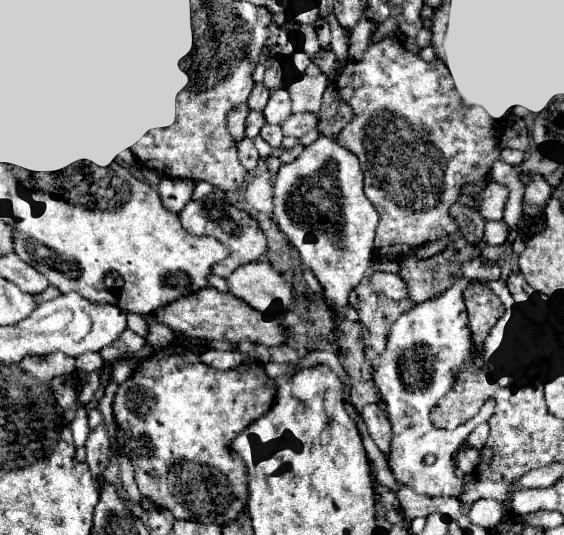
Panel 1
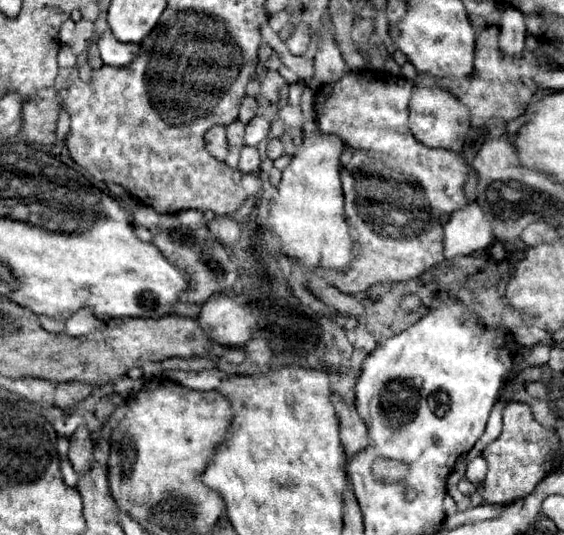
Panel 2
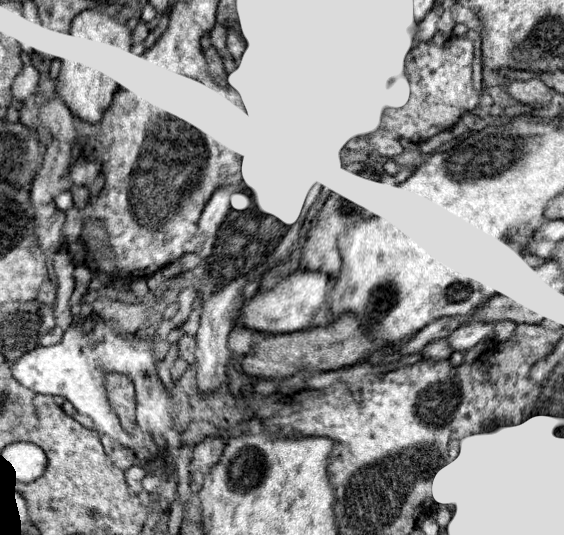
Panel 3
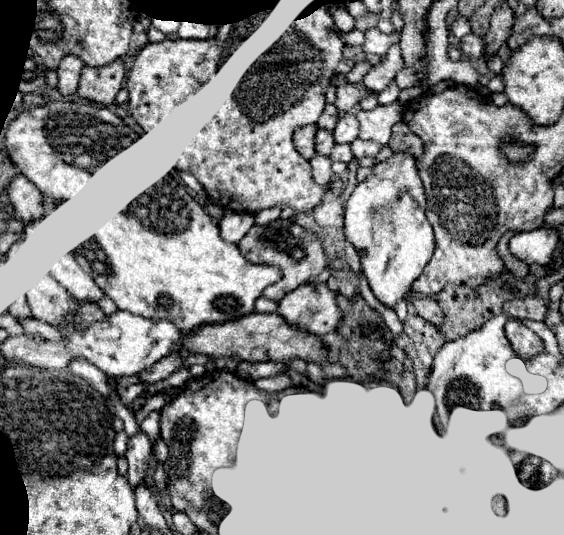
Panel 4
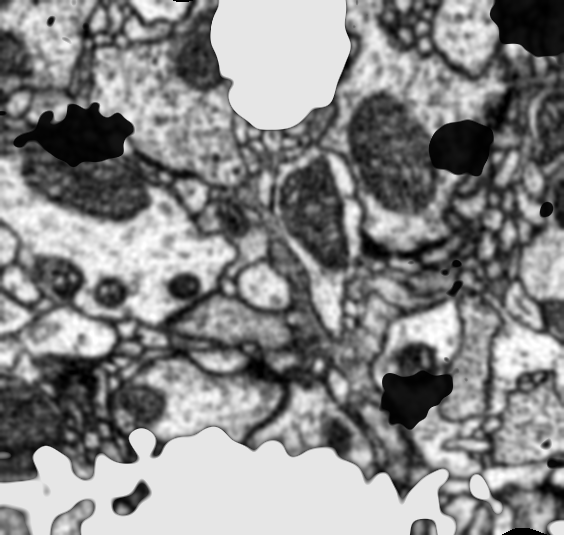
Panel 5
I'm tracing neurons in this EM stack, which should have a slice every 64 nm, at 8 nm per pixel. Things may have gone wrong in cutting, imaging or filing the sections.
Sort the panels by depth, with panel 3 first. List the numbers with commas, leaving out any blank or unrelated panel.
3, 5, 1, 4, 2

